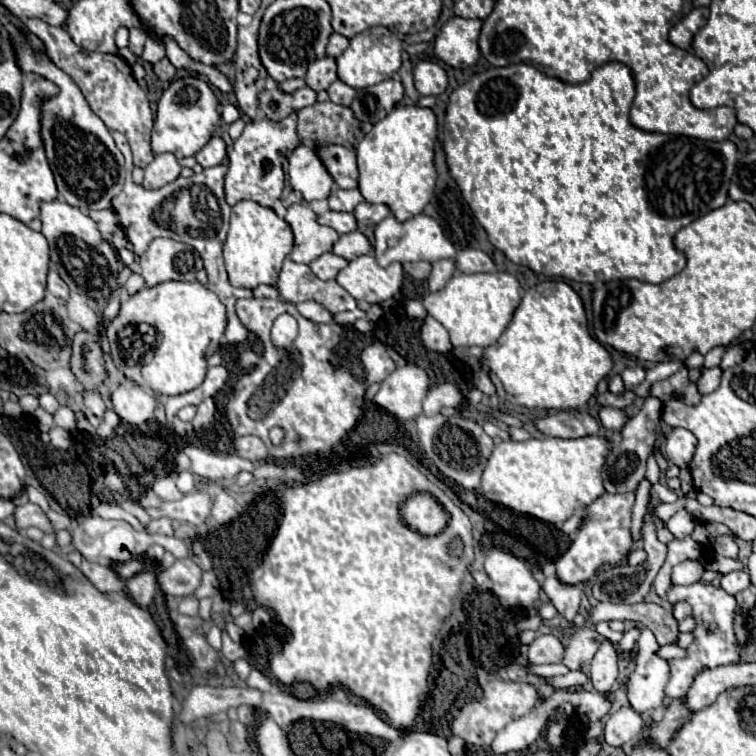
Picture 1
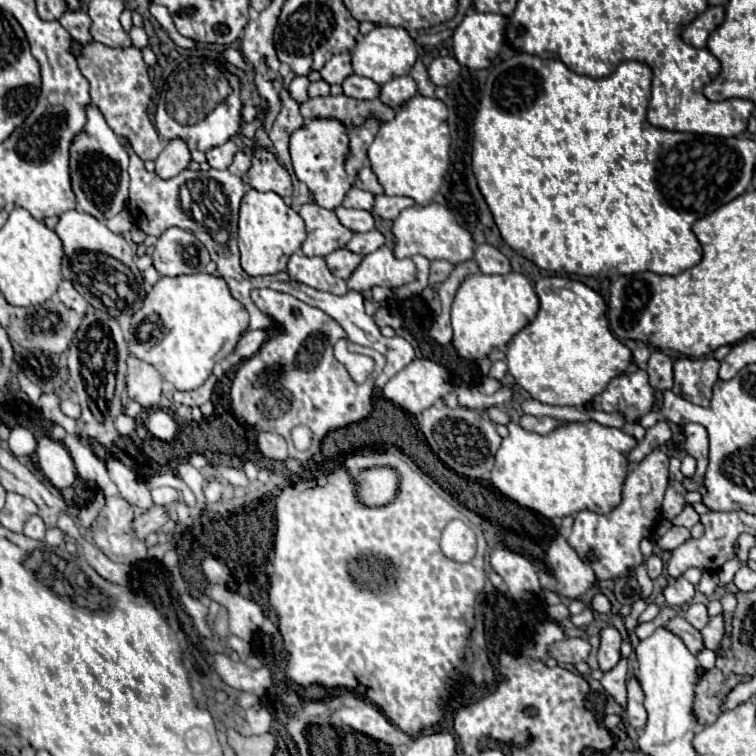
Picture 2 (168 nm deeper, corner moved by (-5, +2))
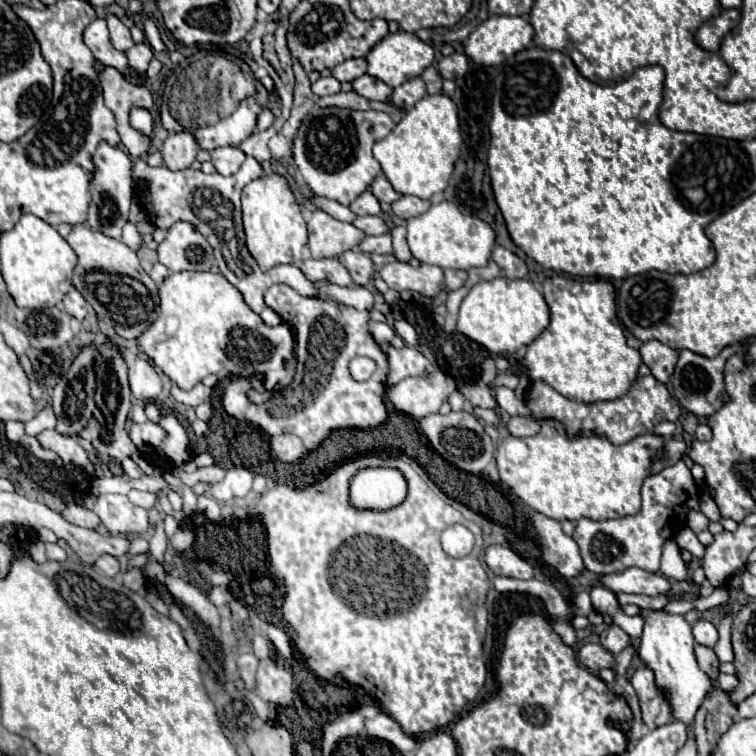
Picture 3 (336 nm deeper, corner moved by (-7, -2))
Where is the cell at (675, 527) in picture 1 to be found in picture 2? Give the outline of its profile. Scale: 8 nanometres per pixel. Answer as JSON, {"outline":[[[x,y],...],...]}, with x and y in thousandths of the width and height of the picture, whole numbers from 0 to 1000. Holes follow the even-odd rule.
{"outline":[[[888,696],[882,701],[882,706],[874,709],[866,720],[869,720],[872,728],[893,728],[903,717],[909,717],[911,712],[914,712],[914,706],[911,706],[911,701],[906,696]]]}

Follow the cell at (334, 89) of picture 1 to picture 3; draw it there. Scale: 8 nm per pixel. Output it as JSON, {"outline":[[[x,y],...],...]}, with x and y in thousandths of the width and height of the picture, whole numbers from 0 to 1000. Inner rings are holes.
{"outline":[[[485,98],[467,106],[467,119],[485,132],[501,132],[501,135],[512,135],[517,122],[520,122],[517,114],[512,114],[509,108],[499,106],[499,103],[491,103]]]}

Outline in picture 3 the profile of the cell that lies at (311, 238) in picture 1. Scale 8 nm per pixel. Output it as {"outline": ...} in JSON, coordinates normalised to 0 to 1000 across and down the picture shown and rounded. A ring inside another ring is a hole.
{"outline":[[[417,278],[406,286],[406,302],[414,341],[443,341],[472,328],[472,323],[483,315],[483,310],[467,296],[451,294],[427,278]]]}

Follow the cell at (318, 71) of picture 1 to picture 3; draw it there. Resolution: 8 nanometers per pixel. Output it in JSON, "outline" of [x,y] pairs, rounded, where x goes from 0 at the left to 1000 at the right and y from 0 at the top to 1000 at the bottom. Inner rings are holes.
{"outline":[[[462,77],[438,93],[438,101],[446,103],[448,108],[467,108],[470,103],[475,103],[480,98],[483,98],[483,79],[480,77]]]}

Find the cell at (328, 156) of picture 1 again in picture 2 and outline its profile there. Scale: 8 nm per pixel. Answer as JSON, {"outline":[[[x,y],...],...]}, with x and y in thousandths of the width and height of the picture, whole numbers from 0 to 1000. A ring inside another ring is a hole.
{"outline":[[[480,222],[475,228],[475,235],[472,235],[470,246],[478,249],[478,251],[485,251],[491,257],[507,257],[507,246],[501,246],[501,238],[496,235],[496,228],[491,222]]]}

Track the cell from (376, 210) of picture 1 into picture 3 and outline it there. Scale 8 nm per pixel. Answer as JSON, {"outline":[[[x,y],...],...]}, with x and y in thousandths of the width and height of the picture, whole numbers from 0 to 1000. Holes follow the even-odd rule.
{"outline":[[[533,259],[530,265],[525,265],[525,267],[517,270],[517,278],[520,278],[520,283],[525,288],[538,291],[538,288],[546,288],[546,286],[560,283],[567,272],[570,272],[567,265],[557,265],[552,259]]]}

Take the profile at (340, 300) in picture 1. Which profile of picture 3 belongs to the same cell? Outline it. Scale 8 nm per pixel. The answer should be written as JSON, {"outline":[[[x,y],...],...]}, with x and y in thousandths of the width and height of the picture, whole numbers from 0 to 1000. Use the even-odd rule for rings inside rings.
{"outline":[[[409,341],[409,344],[401,344],[396,349],[396,354],[411,373],[430,370],[430,373],[438,373],[446,378],[467,378],[462,360],[451,352],[451,347],[446,341],[433,341],[433,344]]]}

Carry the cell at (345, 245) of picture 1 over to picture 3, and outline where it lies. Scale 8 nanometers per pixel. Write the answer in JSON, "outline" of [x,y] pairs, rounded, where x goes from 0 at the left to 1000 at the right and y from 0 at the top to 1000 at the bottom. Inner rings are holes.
{"outline":[[[517,310],[485,312],[478,317],[475,331],[483,336],[517,336]]]}

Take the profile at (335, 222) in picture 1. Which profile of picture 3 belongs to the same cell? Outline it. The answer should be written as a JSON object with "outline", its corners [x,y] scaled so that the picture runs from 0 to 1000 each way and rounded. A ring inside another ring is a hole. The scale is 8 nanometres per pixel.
{"outline":[[[480,286],[480,288],[470,288],[467,291],[467,299],[472,299],[475,304],[480,304],[483,310],[509,310],[512,307],[512,299],[509,294],[501,288],[501,286]]]}

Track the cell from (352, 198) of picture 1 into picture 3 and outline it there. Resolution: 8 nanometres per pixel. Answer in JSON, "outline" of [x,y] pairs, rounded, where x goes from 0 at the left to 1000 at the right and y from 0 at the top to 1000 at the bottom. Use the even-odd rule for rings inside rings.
{"outline":[[[483,251],[472,265],[467,265],[462,270],[464,280],[470,280],[472,286],[485,286],[485,283],[504,283],[504,275],[501,275],[501,267],[499,262],[491,257],[491,251]]]}

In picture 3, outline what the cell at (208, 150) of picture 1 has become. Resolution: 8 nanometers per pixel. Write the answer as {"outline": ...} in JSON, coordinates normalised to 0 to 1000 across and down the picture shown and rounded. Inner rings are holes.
{"outline":[[[298,193],[298,196],[287,196],[279,201],[279,217],[295,233],[313,228],[321,212],[324,212],[324,204],[311,193]]]}

